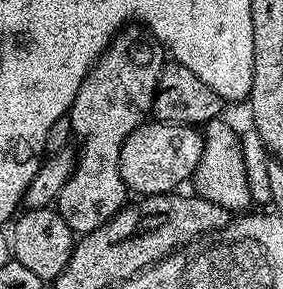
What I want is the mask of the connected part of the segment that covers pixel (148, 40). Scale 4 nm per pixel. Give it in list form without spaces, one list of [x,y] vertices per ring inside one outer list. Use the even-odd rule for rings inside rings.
[[[130,25],[118,32],[114,42],[98,57],[84,77],[68,112],[72,131],[78,139],[82,138],[82,148],[77,148],[74,172],[68,177],[68,181],[64,181],[64,189],[60,189],[56,200],[56,210],[62,214],[64,221],[68,221],[75,233],[95,231],[99,225],[127,206],[128,188],[120,173],[120,153],[126,138],[139,125],[147,122],[148,116],[153,112],[158,78],[167,62],[167,52],[157,38],[152,37],[145,26]]]

